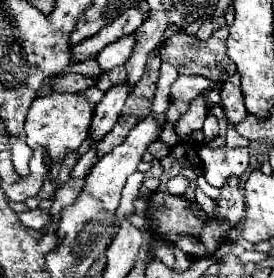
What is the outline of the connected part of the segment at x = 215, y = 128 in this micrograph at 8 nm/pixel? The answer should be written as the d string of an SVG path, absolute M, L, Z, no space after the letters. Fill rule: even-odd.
M213 114L207 116L205 126L203 126L203 134L205 134L205 144L207 144L209 140L213 140L213 138L219 134L219 124L217 124L217 118L215 118Z

